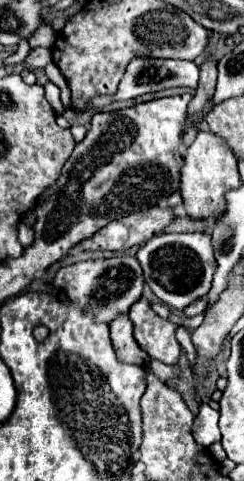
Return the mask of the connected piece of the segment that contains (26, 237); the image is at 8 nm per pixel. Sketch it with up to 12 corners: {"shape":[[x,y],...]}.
{"shape":[[18,224],[18,240],[24,248],[34,240],[32,226]]}

